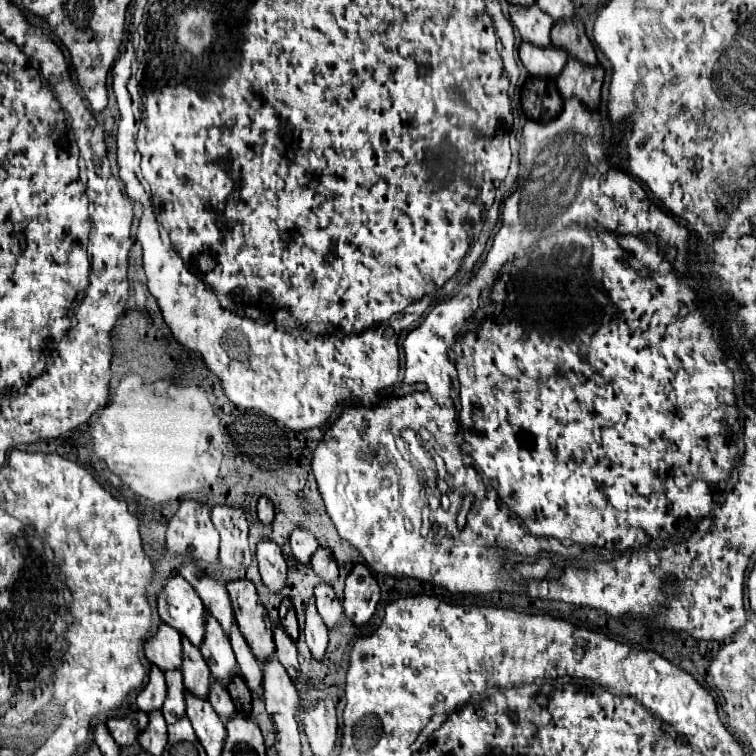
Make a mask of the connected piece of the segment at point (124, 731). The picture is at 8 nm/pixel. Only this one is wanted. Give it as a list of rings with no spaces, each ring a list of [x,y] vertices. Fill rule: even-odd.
[[[132,711],[122,719],[110,719],[108,723],[110,735],[120,747],[134,745],[138,741],[138,735],[148,727],[148,715],[144,711]]]

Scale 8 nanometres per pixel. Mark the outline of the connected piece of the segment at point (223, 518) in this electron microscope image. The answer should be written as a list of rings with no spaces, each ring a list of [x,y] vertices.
[[[216,505],[212,509],[212,523],[220,533],[220,567],[248,569],[252,551],[248,547],[248,521],[240,509]]]

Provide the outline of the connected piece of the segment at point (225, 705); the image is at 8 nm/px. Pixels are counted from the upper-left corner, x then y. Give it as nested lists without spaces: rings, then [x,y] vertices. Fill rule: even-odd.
[[[216,683],[210,685],[210,697],[208,697],[210,705],[214,707],[214,711],[218,713],[218,717],[228,723],[232,717],[234,717],[234,705],[232,705],[232,699],[228,695],[228,691],[224,691],[224,687],[216,687]]]

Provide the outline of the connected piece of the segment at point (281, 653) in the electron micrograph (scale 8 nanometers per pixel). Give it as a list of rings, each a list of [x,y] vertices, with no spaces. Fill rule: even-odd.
[[[282,627],[274,629],[274,643],[276,643],[276,659],[284,665],[284,669],[288,671],[288,675],[294,681],[298,677],[298,673],[300,673],[296,645],[292,643],[292,639],[286,635],[286,631]]]

